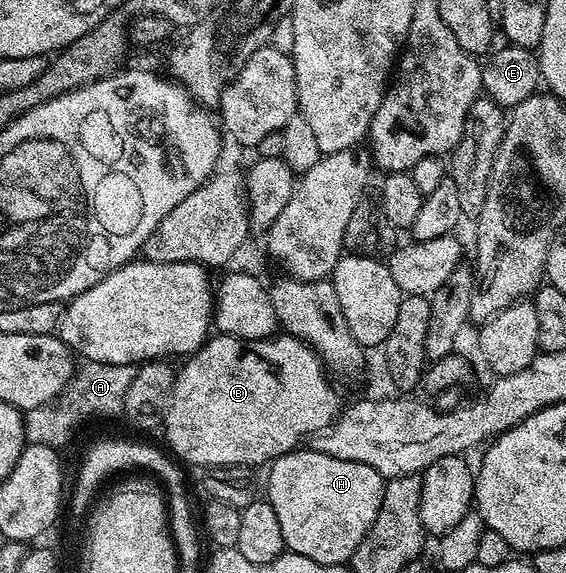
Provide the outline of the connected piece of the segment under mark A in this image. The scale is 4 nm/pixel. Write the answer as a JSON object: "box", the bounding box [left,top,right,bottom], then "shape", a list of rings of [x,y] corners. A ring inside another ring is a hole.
{"box":[25,362,135,449],"shape":[[[83,362],[75,370],[69,385],[58,396],[44,405],[36,405],[36,409],[25,412],[27,444],[35,443],[62,449],[65,443],[73,441],[74,434],[85,423],[90,423],[93,419],[110,419],[113,415],[121,416],[124,397],[128,393],[128,385],[132,385],[134,372],[135,368],[129,363],[112,365]]]}

